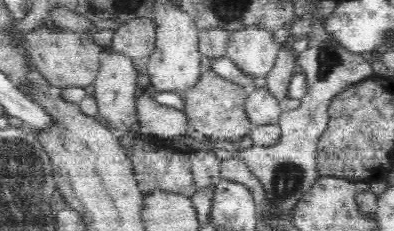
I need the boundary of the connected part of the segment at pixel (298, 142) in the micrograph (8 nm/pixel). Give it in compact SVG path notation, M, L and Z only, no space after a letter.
M326 19L311 23L309 30L309 49L301 55L297 54L297 65L301 65L302 73L307 80L306 94L300 99L301 105L291 111L285 110L279 117L282 134L275 145L263 148L253 146L251 149L236 153L251 173L259 179L265 190L268 207L278 209L282 215L290 215L295 203L307 193L320 176L316 167L316 146L319 137L327 129L328 109L332 99L346 87L358 84L375 75L369 57L361 57L359 53L351 53L334 41L331 33L326 33Z

